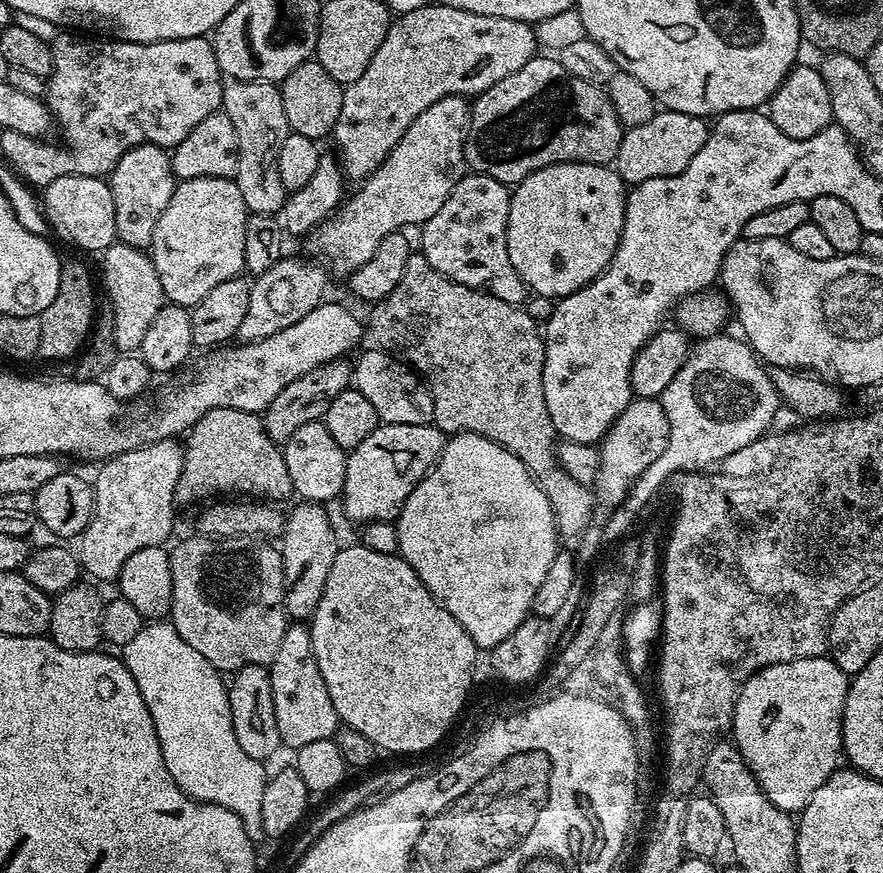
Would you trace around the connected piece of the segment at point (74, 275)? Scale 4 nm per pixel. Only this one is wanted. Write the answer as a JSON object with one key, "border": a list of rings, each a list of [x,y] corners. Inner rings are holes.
{"border":[[[80,260],[60,261],[60,277],[58,278],[58,294],[54,294],[54,302],[41,312],[40,325],[42,338],[38,342],[36,356],[44,360],[64,360],[67,356],[75,357],[85,347],[97,319],[98,293],[92,285],[92,272]]]}

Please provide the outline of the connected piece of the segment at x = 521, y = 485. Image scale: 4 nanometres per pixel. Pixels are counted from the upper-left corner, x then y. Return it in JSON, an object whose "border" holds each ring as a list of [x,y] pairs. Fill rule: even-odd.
{"border":[[[457,432],[445,443],[440,459],[436,462],[436,467],[420,479],[418,486],[410,494],[410,498],[406,498],[395,525],[400,543],[399,555],[403,556],[406,563],[416,571],[418,578],[422,578],[422,582],[430,590],[430,594],[434,594],[436,601],[446,610],[450,610],[452,617],[468,631],[470,638],[480,650],[496,648],[498,642],[510,638],[510,634],[514,634],[514,630],[518,630],[521,622],[528,619],[532,612],[534,594],[538,594],[538,586],[542,586],[542,582],[546,582],[546,573],[550,570],[550,562],[554,562],[558,551],[556,512],[550,506],[546,494],[542,494],[535,478],[529,474],[522,461],[514,458],[514,454],[510,454],[498,442],[473,432]]]}

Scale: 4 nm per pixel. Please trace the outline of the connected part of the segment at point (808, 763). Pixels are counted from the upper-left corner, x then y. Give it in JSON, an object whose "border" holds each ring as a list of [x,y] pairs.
{"border":[[[830,658],[771,664],[744,681],[736,697],[730,736],[766,798],[782,811],[789,814],[803,812],[810,798],[814,798],[814,790],[818,790],[818,786],[822,786],[841,763],[844,751],[842,718],[849,683],[849,673],[843,672]]]}

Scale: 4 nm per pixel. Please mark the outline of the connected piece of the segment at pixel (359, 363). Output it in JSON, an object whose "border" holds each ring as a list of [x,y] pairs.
{"border":[[[369,348],[353,363],[354,386],[365,394],[386,424],[424,425],[433,421],[433,396],[421,377],[402,360],[383,349]]]}

